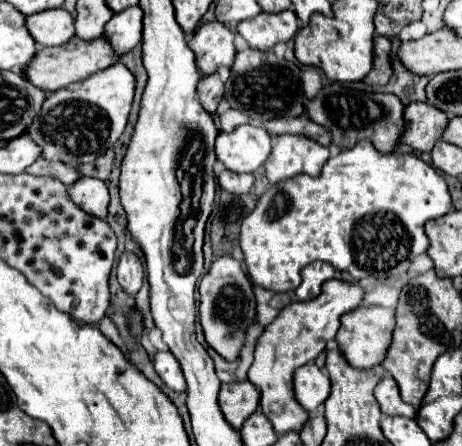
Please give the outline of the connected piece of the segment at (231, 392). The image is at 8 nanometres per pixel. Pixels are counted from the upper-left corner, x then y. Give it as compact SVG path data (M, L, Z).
M249 380L221 384L219 406L221 406L227 422L235 430L239 430L241 424L247 420L247 416L251 416L255 412L255 408L259 406L259 392Z

